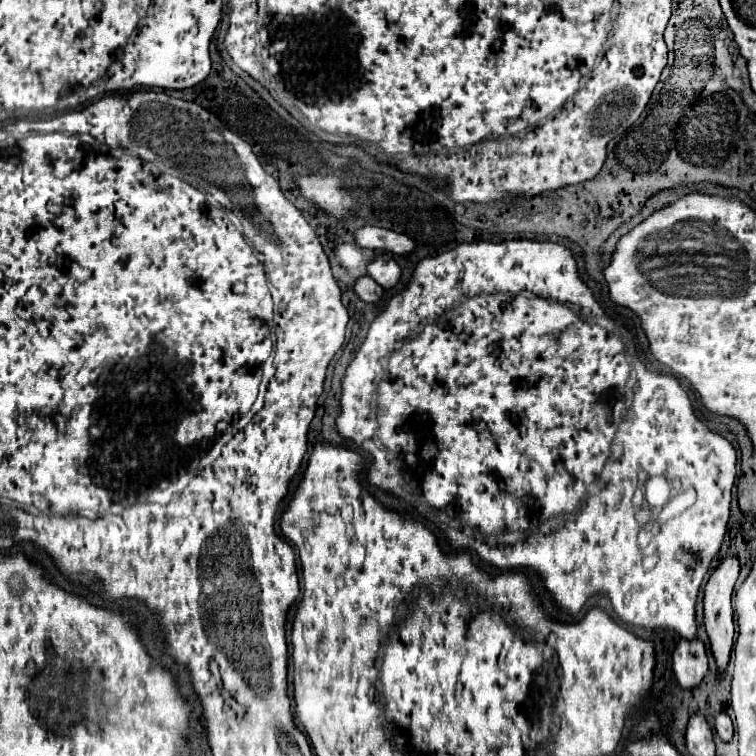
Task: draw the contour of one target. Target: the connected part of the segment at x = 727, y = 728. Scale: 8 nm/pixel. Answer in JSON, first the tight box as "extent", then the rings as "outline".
{"extent":[715,711,735,743],"outline":[[[721,711],[721,713],[715,717],[715,731],[717,731],[717,735],[721,737],[721,741],[725,741],[725,743],[733,739],[733,733],[735,733],[733,721],[731,721],[731,717],[729,717],[725,711]]]}

